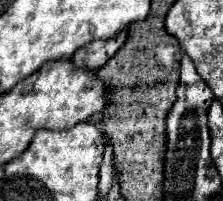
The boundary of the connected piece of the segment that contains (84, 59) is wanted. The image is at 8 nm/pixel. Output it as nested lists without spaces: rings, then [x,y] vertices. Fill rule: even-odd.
[[[122,30],[122,32],[120,32],[116,38],[112,38],[112,40],[96,40],[96,42],[92,42],[92,44],[80,48],[80,50],[74,54],[72,62],[74,62],[76,66],[84,66],[84,68],[88,68],[88,70],[98,70],[98,68],[102,68],[102,66],[122,48],[124,40],[126,40],[126,30]]]

